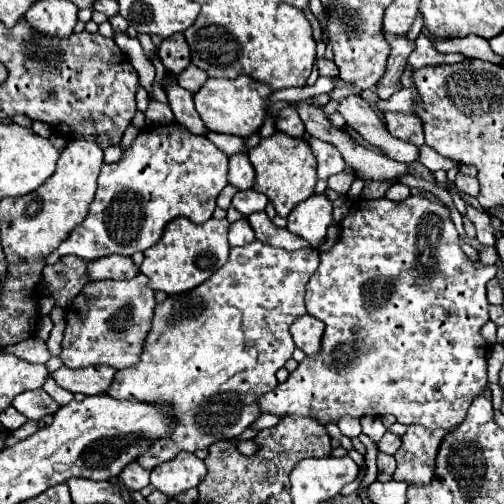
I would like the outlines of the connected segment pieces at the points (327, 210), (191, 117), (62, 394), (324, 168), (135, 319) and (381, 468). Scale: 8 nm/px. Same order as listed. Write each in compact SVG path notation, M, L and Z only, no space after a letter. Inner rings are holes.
M314 194L300 202L288 216L288 230L308 242L310 248L318 248L324 242L324 232L332 220L332 202L324 194Z
M168 76L166 82L164 82L164 88L166 88L166 94L168 94L168 104L174 112L174 118L178 124L182 124L188 132L196 134L196 136L206 136L208 134L208 128L204 126L204 122L200 120L196 108L194 108L194 102L192 102L192 92L184 90L178 82L176 82L176 76Z
M50 376L46 378L46 382L44 382L44 386L42 386L60 406L66 406L66 404L70 404L72 400L74 400L74 394L72 392L66 392L66 390L62 390Z
M304 134L302 140L310 146L310 150L316 156L316 162L318 162L318 178L328 180L330 176L334 176L334 174L338 174L338 172L344 170L346 164L344 164L342 154L336 150L336 146L328 144L324 140L318 140L314 136L308 136L308 134Z
M144 274L134 276L132 280L88 282L66 310L66 332L60 360L68 368L108 364L116 370L122 370L134 366L144 352L154 308L154 290L148 286L148 278Z
M378 452L376 464L378 464L378 472L394 474L394 470L396 470L396 460L394 460L394 456L388 456L388 454L382 454L382 452Z

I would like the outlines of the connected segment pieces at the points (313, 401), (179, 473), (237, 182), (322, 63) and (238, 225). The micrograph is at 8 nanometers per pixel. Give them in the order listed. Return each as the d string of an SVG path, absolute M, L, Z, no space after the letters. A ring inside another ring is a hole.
M408 196L406 200L392 202L388 198L378 198L378 200L364 200L358 198L350 204L348 216L340 222L340 240L336 242L336 248L332 252L320 252L320 266L318 270L310 276L310 282L306 286L306 310L308 314L320 318L326 324L324 336L322 336L322 348L316 356L304 358L294 372L290 372L288 380L278 384L274 390L258 398L258 406L262 414L274 414L278 418L284 416L304 416L304 418L314 418L322 426L328 424L338 424L344 416L384 416L384 414L394 414L400 424L422 424L430 430L444 428L450 430L452 426L460 424L466 416L466 410L470 408L472 400L484 390L484 384L488 382L486 378L486 352L488 344L480 336L480 328L488 322L488 300L486 300L486 282L496 276L496 266L482 266L480 262L468 260L468 256L460 248L460 238L458 230L450 218L450 210L440 204L432 202L422 196Z
M180 452L170 462L164 462L152 470L152 484L168 498L198 486L206 476L206 466L192 452Z
M232 154L228 160L228 182L236 186L238 190L248 190L252 188L254 180L254 168L248 160L248 154Z
M318 58L316 60L316 68L318 68L320 76L338 76L336 64L332 60L328 60L328 58Z
M240 218L234 224L230 224L228 240L230 240L230 246L244 246L254 240L254 230L250 228L246 218Z

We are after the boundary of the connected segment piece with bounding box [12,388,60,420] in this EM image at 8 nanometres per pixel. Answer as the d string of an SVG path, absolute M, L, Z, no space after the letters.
M42 388L18 394L12 404L18 412L22 412L26 418L32 418L32 420L40 420L40 410L58 410L60 408Z

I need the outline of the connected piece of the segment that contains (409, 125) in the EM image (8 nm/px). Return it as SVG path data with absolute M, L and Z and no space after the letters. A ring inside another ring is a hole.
M384 112L386 128L388 132L404 142L410 142L414 146L424 144L424 132L422 132L422 120L414 114L402 114L402 112Z

